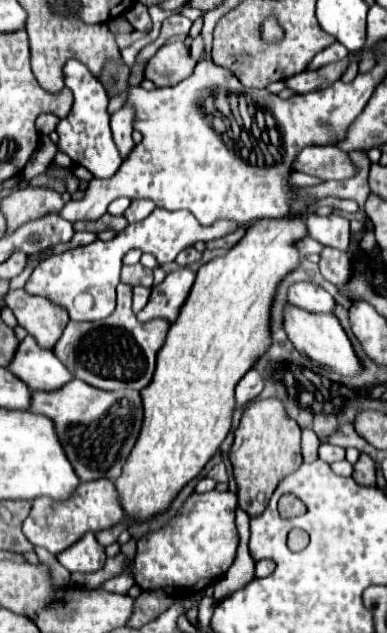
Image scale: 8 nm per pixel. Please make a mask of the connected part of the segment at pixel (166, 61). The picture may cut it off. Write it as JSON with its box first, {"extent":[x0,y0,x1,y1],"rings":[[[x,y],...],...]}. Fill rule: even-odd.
{"extent":[146,42,196,86],"rings":[[[184,42],[162,46],[146,66],[146,78],[156,86],[174,86],[192,74],[196,60],[186,52]]]}

